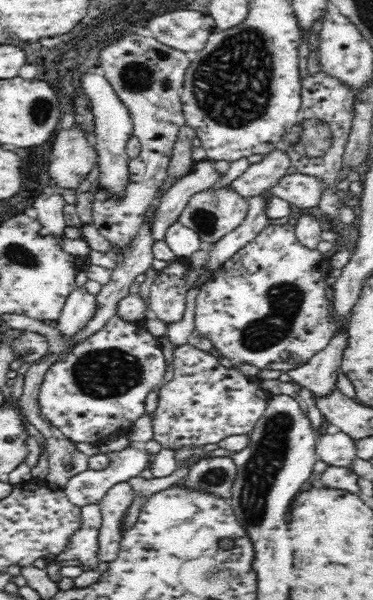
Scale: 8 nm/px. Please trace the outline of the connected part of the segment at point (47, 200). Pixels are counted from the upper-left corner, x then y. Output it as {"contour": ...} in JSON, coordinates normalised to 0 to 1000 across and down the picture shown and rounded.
{"contour":[[[139,318],[113,320],[88,337],[88,357],[115,377],[113,390],[131,393],[174,393],[174,357],[169,348],[177,337],[164,323]]]}

